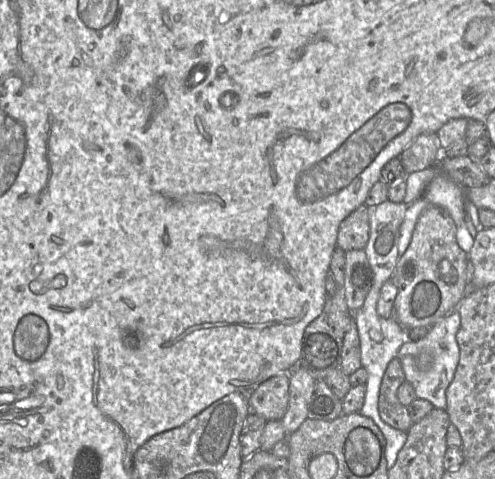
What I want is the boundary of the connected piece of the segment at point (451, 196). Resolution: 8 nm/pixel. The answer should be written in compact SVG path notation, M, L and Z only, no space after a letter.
M445 173L435 176L422 196L410 204L405 212L400 227L399 258L405 253L411 242L419 215L428 206L438 206L448 212L457 228L457 243L468 254L475 238L471 236L466 226L465 200L466 189L464 187L451 180Z

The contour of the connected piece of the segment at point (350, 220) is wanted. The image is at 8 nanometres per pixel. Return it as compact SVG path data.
M361 205L350 213L340 224L337 246L344 252L364 249L370 234L370 221L367 205Z

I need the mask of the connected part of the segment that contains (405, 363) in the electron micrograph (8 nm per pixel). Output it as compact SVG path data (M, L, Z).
M453 310L437 321L429 333L418 341L406 340L398 350L405 379L415 391L417 398L428 400L434 408L446 410L446 389L452 382L459 362L460 350L456 334L460 327L460 314Z

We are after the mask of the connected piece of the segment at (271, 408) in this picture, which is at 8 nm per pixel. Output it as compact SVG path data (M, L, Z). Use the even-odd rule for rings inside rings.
M279 373L248 394L250 412L267 421L281 420L289 403L289 373Z

